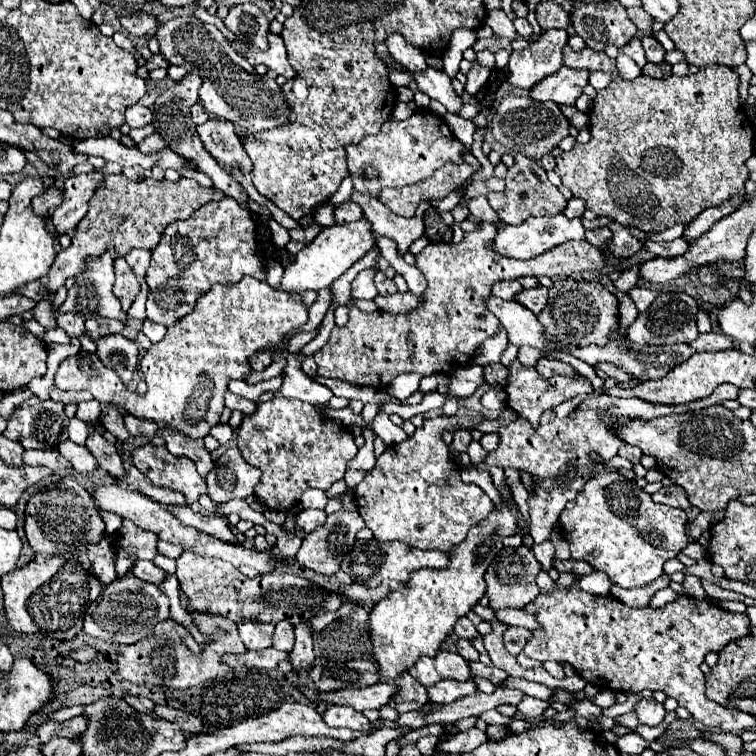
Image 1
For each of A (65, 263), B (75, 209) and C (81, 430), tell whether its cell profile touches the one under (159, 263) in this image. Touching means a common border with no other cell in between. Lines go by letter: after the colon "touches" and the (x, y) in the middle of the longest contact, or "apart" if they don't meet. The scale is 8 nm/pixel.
A: touches (185, 219)
B: apart
C: apart

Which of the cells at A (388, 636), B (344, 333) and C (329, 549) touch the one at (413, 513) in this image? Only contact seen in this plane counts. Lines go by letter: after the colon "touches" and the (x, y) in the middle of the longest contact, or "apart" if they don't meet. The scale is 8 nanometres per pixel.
A: touches (469, 530)
B: apart
C: touches (361, 518)

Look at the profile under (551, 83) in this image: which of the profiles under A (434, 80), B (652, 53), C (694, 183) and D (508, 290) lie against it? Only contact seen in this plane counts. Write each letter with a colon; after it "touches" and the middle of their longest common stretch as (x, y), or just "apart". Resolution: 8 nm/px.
A: apart
B: apart
C: touches (575, 69)
D: apart

